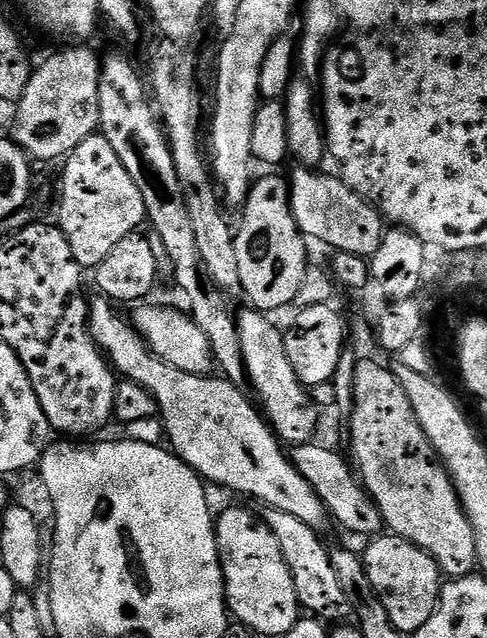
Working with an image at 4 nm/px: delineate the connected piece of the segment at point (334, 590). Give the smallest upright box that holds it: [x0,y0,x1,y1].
[261,509,349,622]

